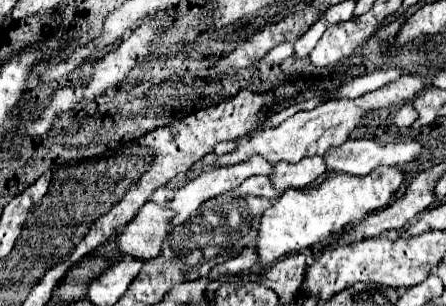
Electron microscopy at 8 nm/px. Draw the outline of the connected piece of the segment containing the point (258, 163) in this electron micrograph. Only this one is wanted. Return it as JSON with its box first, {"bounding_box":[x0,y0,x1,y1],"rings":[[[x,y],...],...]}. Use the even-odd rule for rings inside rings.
{"bounding_box":[167,156,273,226],"rings":[[[253,156],[253,160],[245,164],[235,164],[233,168],[215,168],[209,170],[191,182],[187,182],[183,188],[179,188],[173,196],[173,200],[167,204],[175,212],[171,226],[183,224],[203,202],[209,198],[215,198],[223,192],[229,192],[237,188],[243,180],[255,174],[269,174],[273,170],[273,164],[265,164],[261,156]]]}

